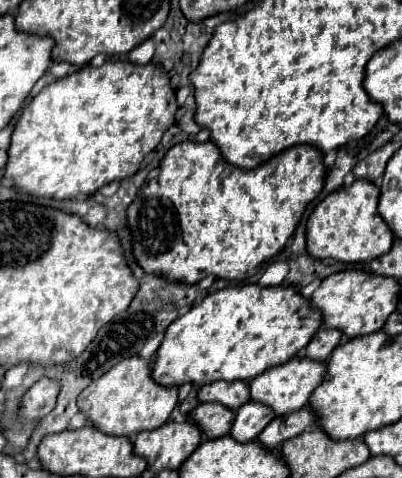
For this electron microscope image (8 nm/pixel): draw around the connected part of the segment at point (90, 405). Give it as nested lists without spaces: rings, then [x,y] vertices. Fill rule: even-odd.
[[[129,357],[81,391],[77,403],[93,425],[107,435],[137,435],[161,427],[179,403],[179,387],[163,387],[151,377],[151,361]]]

